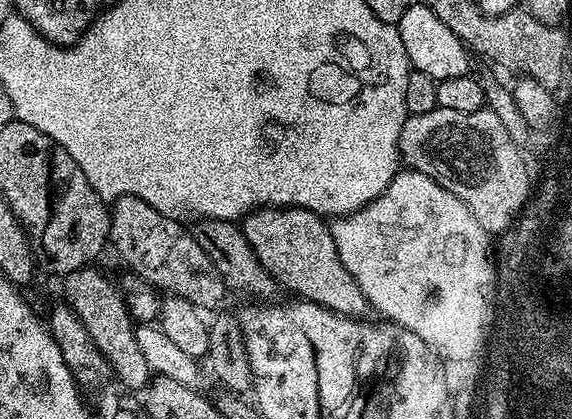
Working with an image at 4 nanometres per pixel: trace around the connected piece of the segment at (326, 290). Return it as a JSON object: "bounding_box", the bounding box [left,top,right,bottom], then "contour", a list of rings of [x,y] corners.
{"bounding_box":[241,208,369,318],"contour":[[[257,208],[244,216],[241,227],[253,254],[265,266],[280,289],[288,288],[292,297],[309,300],[325,306],[340,316],[363,318],[368,315],[369,305],[361,286],[341,266],[337,246],[333,242],[331,225],[324,217],[304,208]]]}

